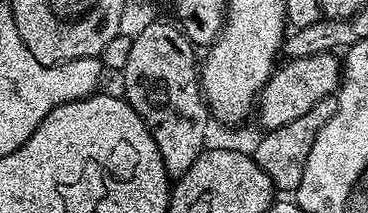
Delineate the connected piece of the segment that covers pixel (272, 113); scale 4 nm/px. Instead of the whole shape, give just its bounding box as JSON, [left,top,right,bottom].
[257,52,341,131]

